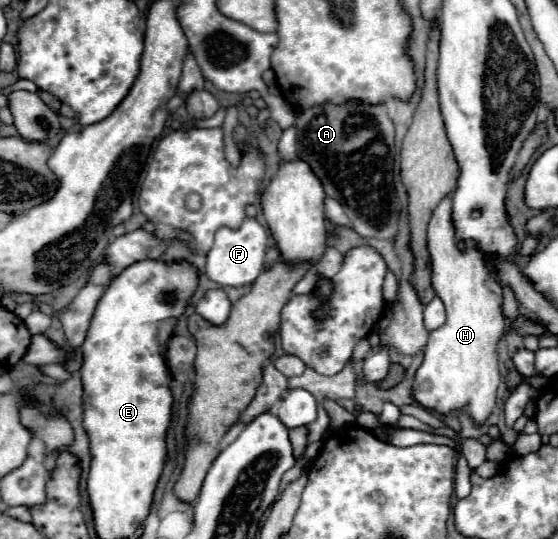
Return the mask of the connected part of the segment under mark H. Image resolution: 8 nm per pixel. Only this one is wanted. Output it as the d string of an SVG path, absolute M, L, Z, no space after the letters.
M452 197L442 199L436 211L432 213L432 221L428 225L428 253L432 261L432 289L442 299L446 307L446 323L430 333L428 345L424 349L424 361L414 375L412 399L426 409L432 409L444 417L454 413L466 413L474 425L484 425L496 405L496 389L500 383L498 373L498 341L504 335L504 313L502 313L502 287L498 285L492 265L478 251L476 243L466 243L464 249L456 247L454 231L452 231Z

